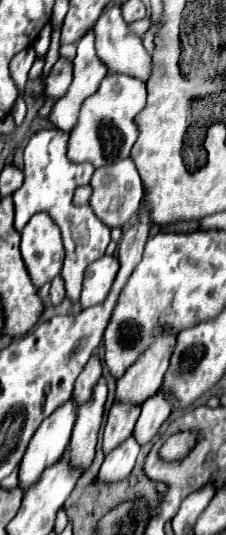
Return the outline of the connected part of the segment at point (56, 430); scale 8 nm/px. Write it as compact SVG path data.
M67 401L55 413L51 413L47 421L43 421L39 433L35 433L27 453L23 455L23 461L19 463L19 487L29 489L35 485L43 471L63 457L69 445L75 417L75 405L73 401Z

